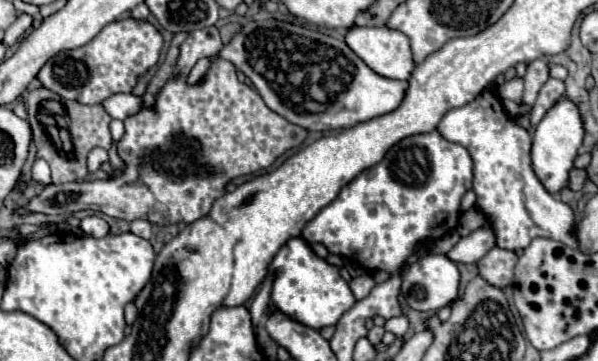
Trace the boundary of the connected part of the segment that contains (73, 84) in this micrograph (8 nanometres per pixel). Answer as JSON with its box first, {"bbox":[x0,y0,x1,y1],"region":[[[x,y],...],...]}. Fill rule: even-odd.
{"bbox":[37,18,163,104],"region":[[[125,18],[105,26],[89,44],[81,48],[83,64],[57,64],[57,56],[53,56],[43,70],[39,70],[37,78],[45,88],[61,94],[63,98],[79,100],[81,104],[99,104],[113,94],[131,92],[137,80],[157,64],[161,48],[163,38],[149,22],[133,22],[133,18]],[[69,66],[87,66],[87,74],[75,74]]]}

